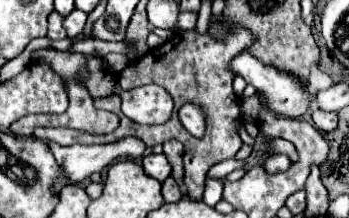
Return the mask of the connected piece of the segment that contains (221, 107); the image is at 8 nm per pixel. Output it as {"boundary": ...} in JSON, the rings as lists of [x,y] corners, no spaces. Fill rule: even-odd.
{"boundary":[[[238,29],[236,33],[228,35],[224,41],[216,41],[212,39],[208,33],[196,37],[196,31],[186,31],[186,33],[176,33],[170,41],[166,41],[164,45],[150,49],[144,57],[140,57],[138,61],[132,61],[118,79],[118,85],[122,89],[132,89],[132,87],[140,87],[146,83],[156,83],[160,87],[164,87],[174,101],[174,111],[172,117],[162,123],[162,125],[138,125],[134,121],[130,121],[128,117],[122,115],[120,111],[120,95],[108,95],[102,99],[94,99],[94,103],[102,103],[102,107],[106,107],[108,111],[116,113],[120,117],[120,127],[108,135],[88,135],[76,129],[66,129],[66,127],[36,127],[34,137],[38,139],[52,139],[58,145],[74,145],[74,143],[84,143],[84,145],[92,145],[92,143],[112,143],[118,141],[122,137],[134,135],[140,137],[148,147],[152,145],[162,145],[170,139],[176,139],[184,145],[184,177],[186,177],[186,191],[188,195],[202,199],[204,193],[204,181],[206,181],[206,173],[214,163],[220,163],[224,159],[232,159],[240,147],[244,145],[240,135],[238,135],[238,127],[240,127],[240,107],[238,107],[238,97],[232,91],[232,79],[234,75],[228,69],[228,61],[232,57],[236,57],[236,53],[242,53],[246,49],[246,45],[252,43],[252,35],[246,33],[246,29]],[[184,101],[194,101],[200,103],[206,109],[206,133],[202,139],[192,137],[182,123],[178,121],[178,107]]]}

